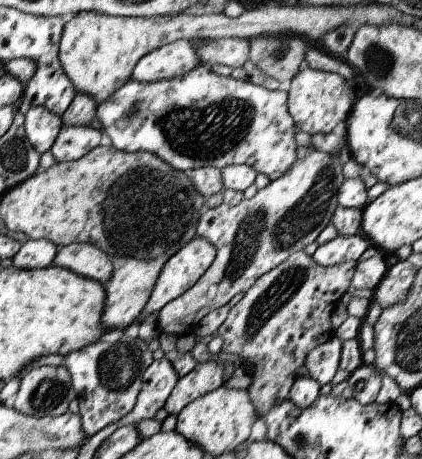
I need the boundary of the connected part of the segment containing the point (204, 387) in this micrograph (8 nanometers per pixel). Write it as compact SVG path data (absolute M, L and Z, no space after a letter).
M205 361L196 364L191 373L177 380L175 389L171 391L164 405L167 413L178 416L183 407L187 407L199 396L203 397L206 393L215 391L215 388L223 386L223 371L223 362Z

